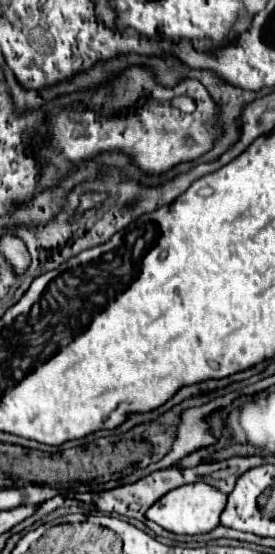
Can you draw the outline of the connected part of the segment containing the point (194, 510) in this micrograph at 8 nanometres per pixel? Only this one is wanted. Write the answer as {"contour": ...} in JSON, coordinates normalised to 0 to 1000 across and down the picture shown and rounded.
{"contour":[[[702,870],[702,874],[665,874],[651,881],[615,884],[527,924],[527,931],[542,935],[542,928],[564,928],[556,942],[571,942],[578,949],[636,964],[753,964],[796,949],[796,931],[818,910],[825,910],[825,892],[811,892],[767,874]]]}

